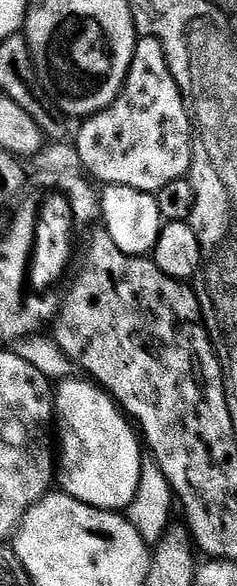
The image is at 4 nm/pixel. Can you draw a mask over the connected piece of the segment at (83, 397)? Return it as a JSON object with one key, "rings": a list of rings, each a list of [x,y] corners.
{"rings":[[[72,378],[54,390],[58,486],[63,493],[87,506],[124,512],[138,492],[138,480],[145,461],[140,455],[142,442],[112,395],[91,381],[83,381]]]}

